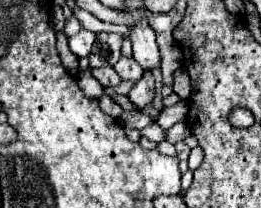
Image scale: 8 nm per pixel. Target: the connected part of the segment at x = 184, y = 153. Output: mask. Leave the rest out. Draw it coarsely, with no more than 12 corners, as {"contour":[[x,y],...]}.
{"contour":[[186,142],[176,144],[176,156],[180,160],[180,172],[188,170],[190,148]]}

